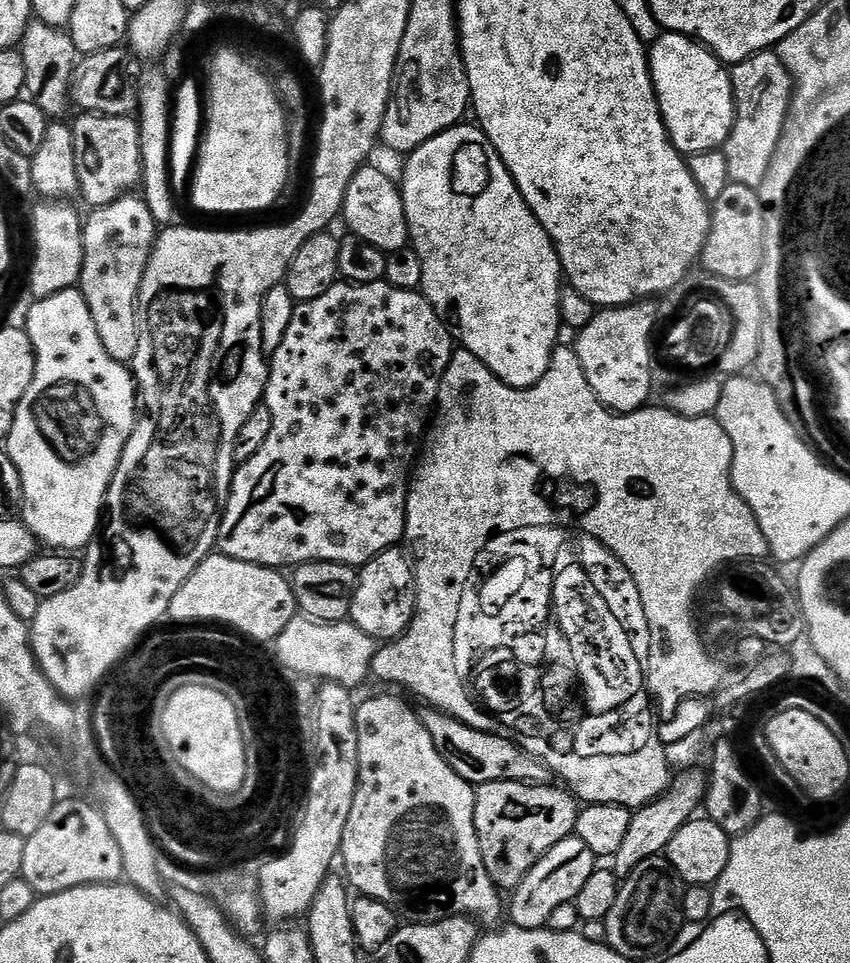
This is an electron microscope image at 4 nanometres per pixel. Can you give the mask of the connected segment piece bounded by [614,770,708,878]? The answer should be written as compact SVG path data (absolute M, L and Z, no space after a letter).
M677 771L668 789L657 800L643 804L632 812L630 830L626 830L626 838L622 838L622 846L618 846L614 857L614 871L617 876L629 876L638 862L646 862L646 858L661 855L667 849L670 838L674 838L674 834L682 830L686 821L693 819L701 811L708 782L705 773L698 771Z

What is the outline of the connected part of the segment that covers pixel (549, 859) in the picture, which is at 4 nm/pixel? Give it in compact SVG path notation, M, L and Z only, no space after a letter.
M576 835L566 837L558 846L554 846L522 878L522 882L511 893L512 905L507 905L506 912L512 915L511 923L517 928L542 928L547 925L550 913L557 906L571 904L576 899L578 890L594 874L598 867L598 857Z

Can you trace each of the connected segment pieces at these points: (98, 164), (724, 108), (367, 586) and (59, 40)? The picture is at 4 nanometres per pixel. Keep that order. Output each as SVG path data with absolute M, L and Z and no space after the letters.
M84 112L83 114L78 115L80 117L77 118L76 121L71 121L70 127L73 134L73 146L74 146L74 158L76 159L76 168L77 168L77 178L80 180L80 188L79 195L83 198L86 203L89 204L89 209L95 210L97 208L101 208L102 206L106 206L117 200L118 198L122 198L123 196L129 195L133 191L132 188L141 183L140 179L140 125L137 123L135 119L131 115L127 116L104 116L104 115L96 115L93 112Z
M664 32L651 41L648 69L660 117L673 146L685 157L723 149L736 121L736 100L732 96L729 69L704 45L677 32Z
M399 547L378 553L369 564L359 569L356 577L356 593L352 599L350 620L376 642L396 640L408 631L413 614L416 613L416 573L414 564L407 555L400 553Z
M33 19L24 31L18 51L22 62L26 62L26 82L24 87L30 100L47 118L60 118L70 107L69 92L71 90L72 74L78 63L78 53L72 37L67 31L54 26L46 26L41 20Z

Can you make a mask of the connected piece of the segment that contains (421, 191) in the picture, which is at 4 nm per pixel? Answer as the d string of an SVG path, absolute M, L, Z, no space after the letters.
M461 122L454 128L448 128L442 134L430 138L422 146L418 146L413 152L407 153L404 164L404 181L399 181L400 193L404 195L404 209L406 210L406 222L408 223L408 239L410 246L418 254L418 262L422 264L422 282L420 288L422 295L432 304L445 325L454 333L459 347L464 348L470 354L478 357L498 377L503 384L509 384L512 388L532 388L546 374L550 366L552 351L558 346L558 330L560 329L560 294L562 291L562 269L560 259L556 253L556 247L546 234L544 227L533 214L516 180L508 172L508 167L502 162L502 158L492 149L492 144L484 136L475 123Z

